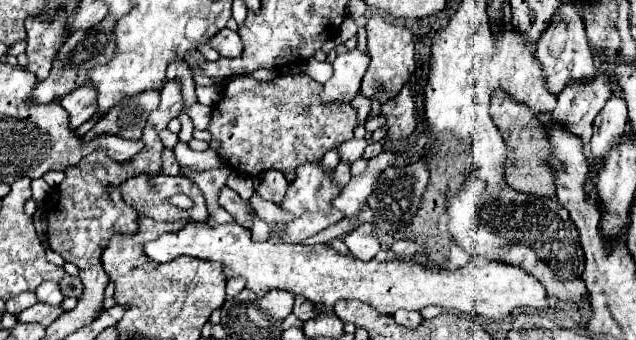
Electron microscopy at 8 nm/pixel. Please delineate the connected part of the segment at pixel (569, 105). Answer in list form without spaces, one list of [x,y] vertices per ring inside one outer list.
[[[601,64],[601,72],[591,82],[569,84],[561,90],[557,108],[553,110],[555,120],[563,120],[571,132],[579,132],[583,136],[583,152],[591,154],[591,122],[599,114],[599,108],[611,96],[611,82],[607,76],[607,66]]]

